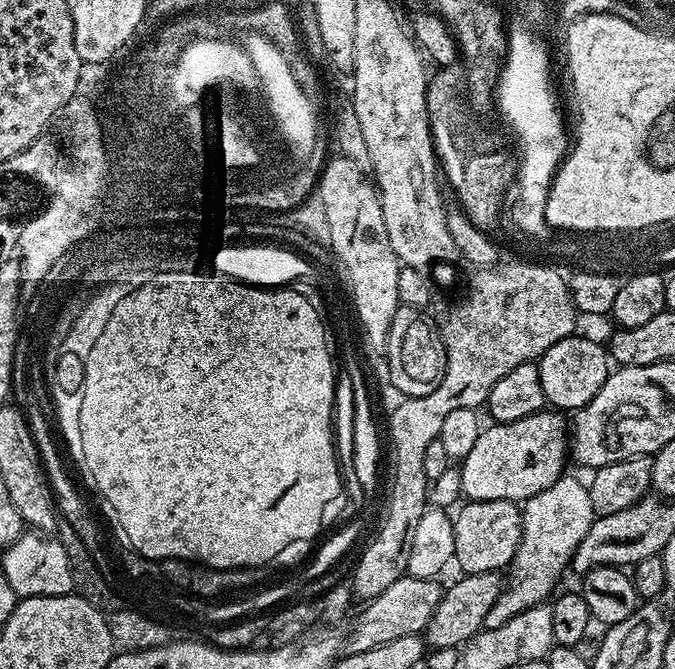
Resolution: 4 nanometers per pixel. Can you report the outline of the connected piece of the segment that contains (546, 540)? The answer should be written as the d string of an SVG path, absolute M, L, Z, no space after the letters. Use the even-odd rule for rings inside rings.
M565 474L552 486L546 486L546 490L523 501L520 517L522 538L507 569L504 588L494 606L490 606L490 614L486 614L484 628L497 628L502 622L510 622L510 618L530 610L535 604L545 603L557 591L560 575L571 565L578 542L586 538L586 530L590 530L594 519L588 485L583 479L575 480L571 474Z

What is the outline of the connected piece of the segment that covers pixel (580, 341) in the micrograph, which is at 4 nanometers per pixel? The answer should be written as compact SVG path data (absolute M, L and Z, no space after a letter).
M580 334L567 336L550 346L540 357L537 368L545 401L562 412L575 412L584 408L605 385L605 380L612 371L607 349L590 338L580 337Z

